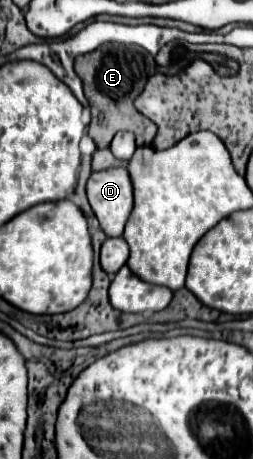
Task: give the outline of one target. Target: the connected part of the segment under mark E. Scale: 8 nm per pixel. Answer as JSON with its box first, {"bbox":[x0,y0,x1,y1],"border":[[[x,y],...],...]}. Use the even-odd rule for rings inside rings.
{"bbox":[75,43,155,149],"border":[[[105,43],[99,49],[77,57],[75,59],[75,73],[83,81],[85,97],[91,105],[91,123],[89,123],[89,135],[95,141],[97,149],[109,147],[111,139],[115,137],[117,131],[131,131],[135,133],[137,147],[151,145],[155,137],[155,123],[143,117],[135,107],[133,101],[137,95],[141,95],[145,83],[147,83],[147,73],[145,73],[145,57],[143,49],[137,45],[119,45],[119,43]]]}

